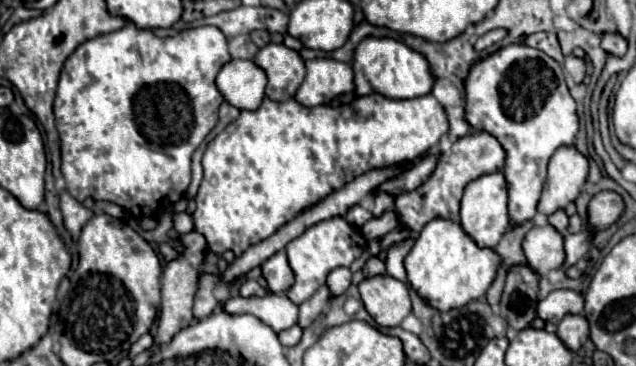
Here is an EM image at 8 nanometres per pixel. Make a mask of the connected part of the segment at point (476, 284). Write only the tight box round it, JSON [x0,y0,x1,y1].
[405,220,503,312]

